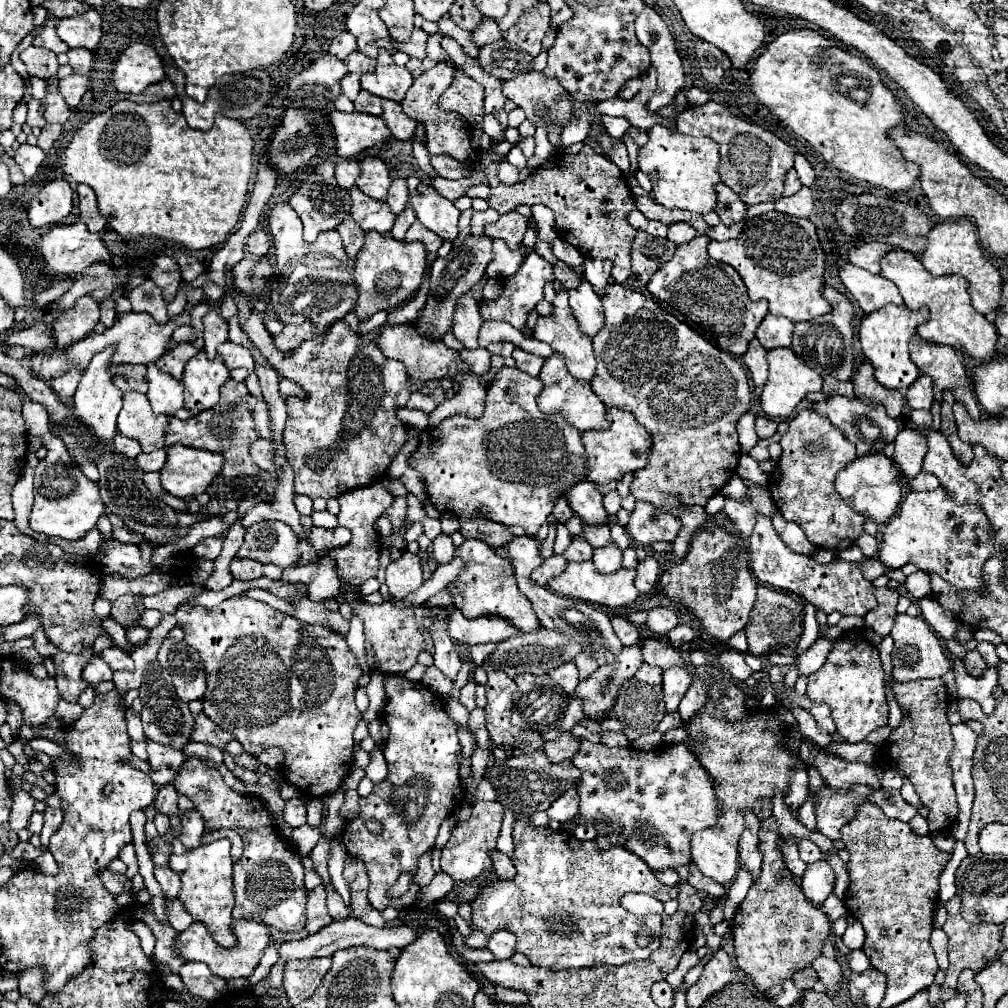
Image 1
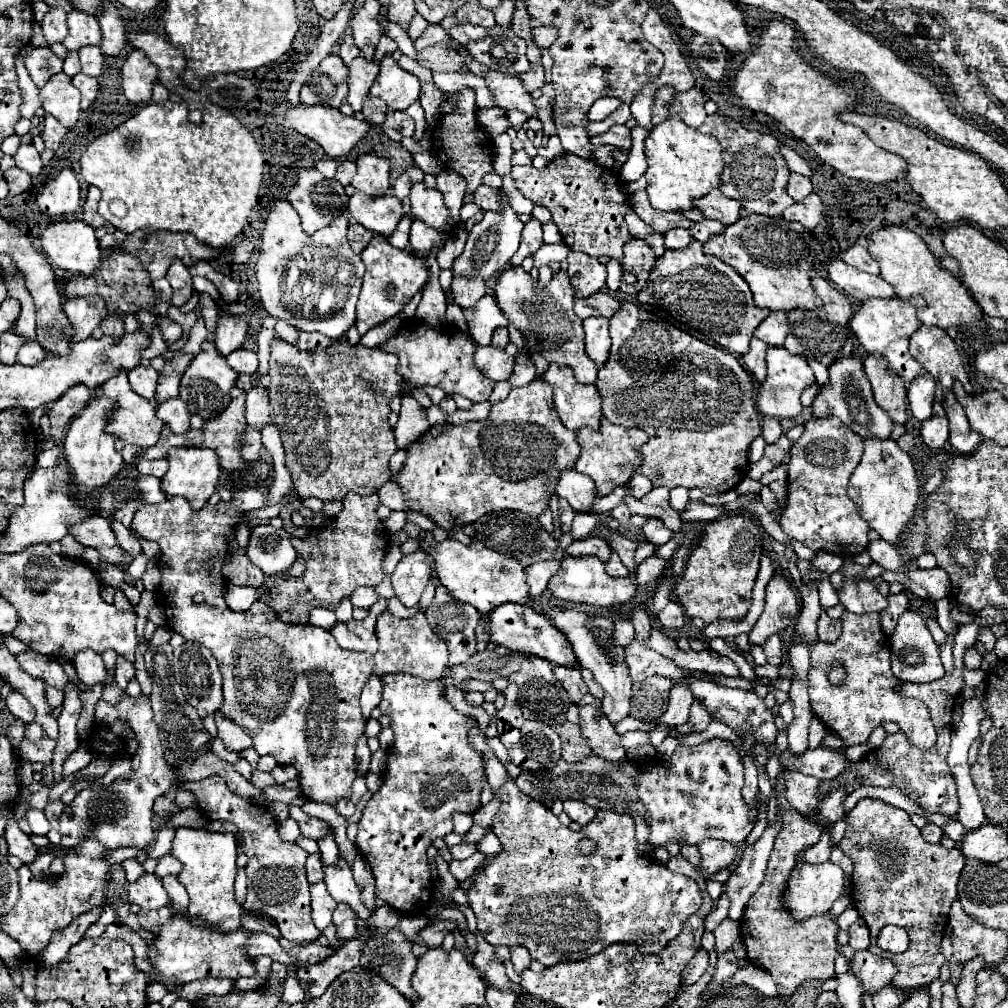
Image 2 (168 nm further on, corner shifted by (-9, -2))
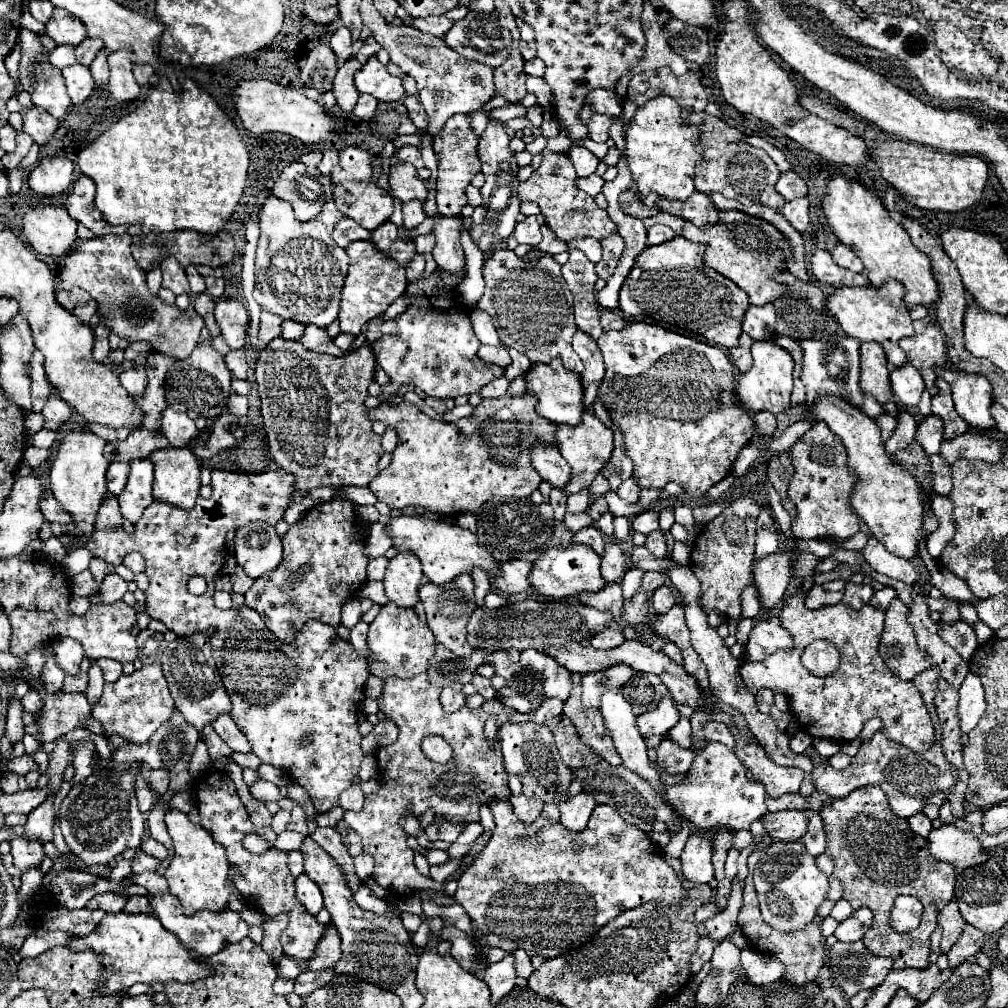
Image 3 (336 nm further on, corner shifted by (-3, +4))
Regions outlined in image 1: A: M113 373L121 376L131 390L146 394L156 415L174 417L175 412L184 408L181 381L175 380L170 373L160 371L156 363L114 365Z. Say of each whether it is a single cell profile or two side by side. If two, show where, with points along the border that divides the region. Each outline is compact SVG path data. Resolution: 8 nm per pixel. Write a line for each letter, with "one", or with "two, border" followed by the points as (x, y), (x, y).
A: two, border (146, 365), (146, 379), (146, 393)

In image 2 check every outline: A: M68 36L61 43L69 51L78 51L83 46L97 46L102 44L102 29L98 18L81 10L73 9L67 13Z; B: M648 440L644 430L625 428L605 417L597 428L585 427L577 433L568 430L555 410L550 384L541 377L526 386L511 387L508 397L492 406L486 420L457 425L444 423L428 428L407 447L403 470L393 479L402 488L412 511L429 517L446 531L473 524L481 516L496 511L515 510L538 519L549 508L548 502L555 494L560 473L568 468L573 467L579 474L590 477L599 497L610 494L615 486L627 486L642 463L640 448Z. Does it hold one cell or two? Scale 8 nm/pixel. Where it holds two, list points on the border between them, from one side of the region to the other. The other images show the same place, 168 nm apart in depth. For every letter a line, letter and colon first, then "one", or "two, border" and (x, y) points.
A: one
B: two, border (577, 433), (576, 440), (581, 449), (574, 466)

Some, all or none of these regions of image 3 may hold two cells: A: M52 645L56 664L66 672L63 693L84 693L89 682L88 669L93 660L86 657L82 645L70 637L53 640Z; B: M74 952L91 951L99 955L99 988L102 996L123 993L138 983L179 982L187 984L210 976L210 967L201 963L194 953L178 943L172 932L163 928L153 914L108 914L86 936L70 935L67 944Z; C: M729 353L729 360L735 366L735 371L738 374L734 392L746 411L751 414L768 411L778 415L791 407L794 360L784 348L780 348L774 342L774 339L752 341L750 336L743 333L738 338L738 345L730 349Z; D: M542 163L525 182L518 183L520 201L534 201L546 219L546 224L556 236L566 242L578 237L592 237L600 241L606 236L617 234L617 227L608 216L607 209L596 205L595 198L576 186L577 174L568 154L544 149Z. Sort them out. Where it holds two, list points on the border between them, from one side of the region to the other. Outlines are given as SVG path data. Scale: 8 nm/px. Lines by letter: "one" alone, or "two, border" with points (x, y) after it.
A: two, border (86, 658), (78, 664), (78, 670), (74, 675), (66, 674)
B: one
C: two, border (753, 341), (750, 345), (751, 364), (747, 370), (738, 374)
D: one

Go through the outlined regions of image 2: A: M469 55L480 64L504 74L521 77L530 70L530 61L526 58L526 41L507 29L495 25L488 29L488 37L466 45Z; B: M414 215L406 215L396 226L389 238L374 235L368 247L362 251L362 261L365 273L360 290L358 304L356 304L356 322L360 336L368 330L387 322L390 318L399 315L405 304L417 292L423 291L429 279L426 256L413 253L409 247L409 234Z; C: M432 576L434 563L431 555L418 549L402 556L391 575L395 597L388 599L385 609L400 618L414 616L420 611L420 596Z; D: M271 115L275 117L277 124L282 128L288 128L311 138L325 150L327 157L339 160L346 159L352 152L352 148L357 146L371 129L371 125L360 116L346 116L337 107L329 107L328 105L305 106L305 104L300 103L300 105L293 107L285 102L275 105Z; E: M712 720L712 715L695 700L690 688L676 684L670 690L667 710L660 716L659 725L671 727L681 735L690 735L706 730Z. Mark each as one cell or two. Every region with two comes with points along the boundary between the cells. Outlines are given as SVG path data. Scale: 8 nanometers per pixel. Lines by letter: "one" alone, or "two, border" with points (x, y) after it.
A: one
B: two, border (386, 239), (400, 249), (406, 248), (409, 250)
C: two, border (395, 597), (408, 607), (415, 603), (418, 604)
D: one
E: two, border (695, 701), (689, 708), (687, 719), (674, 728)

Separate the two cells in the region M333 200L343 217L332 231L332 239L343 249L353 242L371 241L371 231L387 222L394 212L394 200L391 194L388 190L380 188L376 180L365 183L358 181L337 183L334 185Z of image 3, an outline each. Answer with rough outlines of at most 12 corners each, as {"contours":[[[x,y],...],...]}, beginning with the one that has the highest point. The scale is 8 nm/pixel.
{"contours":[[[376,180],[337,183],[343,217],[369,231],[394,212]],[[342,217],[332,239],[345,249],[353,242],[371,241],[371,231]]]}

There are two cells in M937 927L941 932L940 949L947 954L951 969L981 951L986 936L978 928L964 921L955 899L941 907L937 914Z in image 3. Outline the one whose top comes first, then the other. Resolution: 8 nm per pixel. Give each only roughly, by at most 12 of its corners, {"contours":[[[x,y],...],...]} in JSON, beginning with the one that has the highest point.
{"contours":[[[955,899],[941,907],[937,927],[943,954],[966,924]],[[964,925],[947,953],[951,969],[958,969],[981,951],[986,936]]]}

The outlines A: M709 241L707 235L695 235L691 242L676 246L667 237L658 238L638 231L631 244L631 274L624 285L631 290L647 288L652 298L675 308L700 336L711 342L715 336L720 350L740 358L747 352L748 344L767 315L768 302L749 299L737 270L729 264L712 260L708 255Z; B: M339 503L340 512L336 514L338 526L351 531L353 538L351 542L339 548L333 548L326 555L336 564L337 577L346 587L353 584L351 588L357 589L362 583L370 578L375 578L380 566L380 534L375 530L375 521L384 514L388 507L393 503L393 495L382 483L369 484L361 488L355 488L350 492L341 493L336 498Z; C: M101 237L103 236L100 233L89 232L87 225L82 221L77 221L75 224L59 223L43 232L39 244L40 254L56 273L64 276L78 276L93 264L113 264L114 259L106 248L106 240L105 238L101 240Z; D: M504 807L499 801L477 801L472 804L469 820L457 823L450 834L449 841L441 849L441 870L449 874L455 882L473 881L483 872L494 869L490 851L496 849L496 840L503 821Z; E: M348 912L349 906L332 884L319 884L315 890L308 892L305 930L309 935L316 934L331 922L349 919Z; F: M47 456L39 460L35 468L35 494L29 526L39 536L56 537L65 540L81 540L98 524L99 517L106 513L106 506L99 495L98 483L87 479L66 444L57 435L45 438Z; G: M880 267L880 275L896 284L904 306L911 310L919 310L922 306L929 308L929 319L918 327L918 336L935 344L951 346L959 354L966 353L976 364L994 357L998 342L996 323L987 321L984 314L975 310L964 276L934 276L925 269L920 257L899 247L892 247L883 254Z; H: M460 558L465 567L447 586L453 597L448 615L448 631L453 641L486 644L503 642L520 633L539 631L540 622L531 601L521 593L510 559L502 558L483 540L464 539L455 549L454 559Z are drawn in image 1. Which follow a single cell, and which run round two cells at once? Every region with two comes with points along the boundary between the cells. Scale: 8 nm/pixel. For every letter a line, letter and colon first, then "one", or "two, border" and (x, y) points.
A: two, border (677, 246), (670, 258), (650, 276), (644, 285), (645, 287)
B: one
C: one
D: one
E: two, border (325, 885), (325, 907), (334, 920)
F: one
G: one
H: two, border (453, 609), (457, 608), (468, 619), (487, 614), (499, 615), (520, 632)

